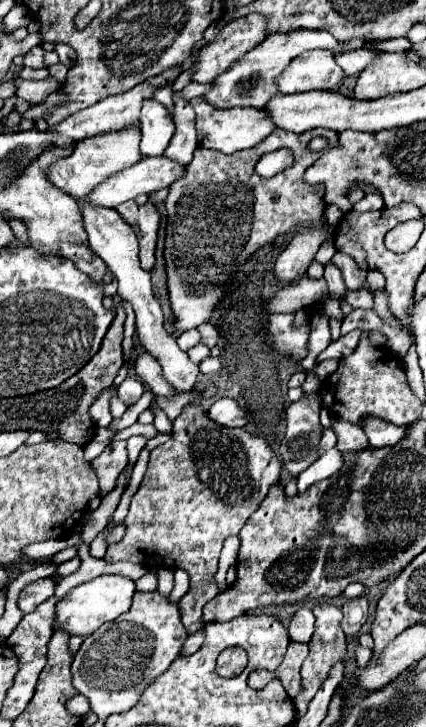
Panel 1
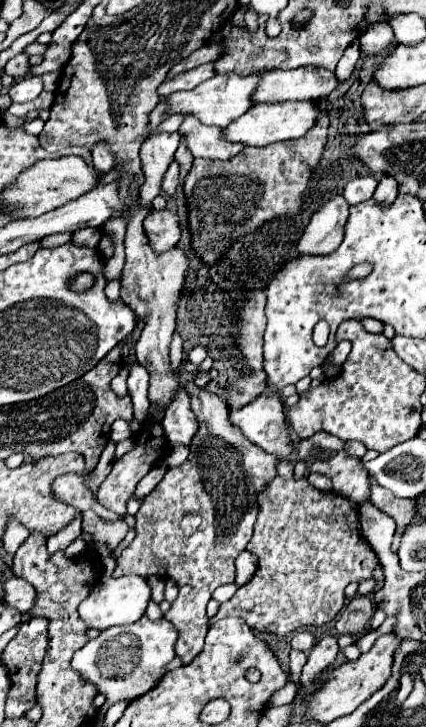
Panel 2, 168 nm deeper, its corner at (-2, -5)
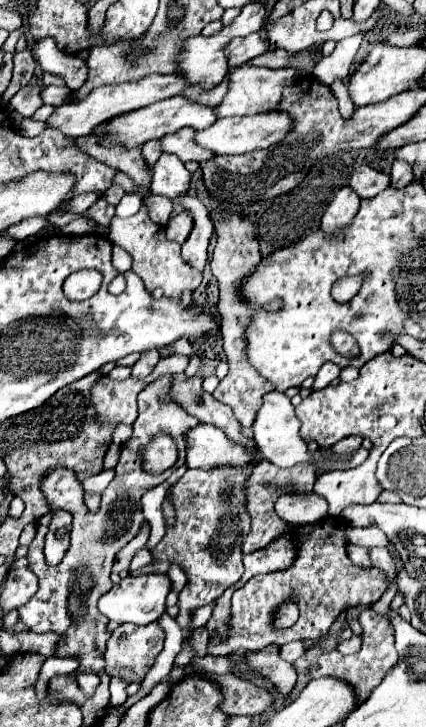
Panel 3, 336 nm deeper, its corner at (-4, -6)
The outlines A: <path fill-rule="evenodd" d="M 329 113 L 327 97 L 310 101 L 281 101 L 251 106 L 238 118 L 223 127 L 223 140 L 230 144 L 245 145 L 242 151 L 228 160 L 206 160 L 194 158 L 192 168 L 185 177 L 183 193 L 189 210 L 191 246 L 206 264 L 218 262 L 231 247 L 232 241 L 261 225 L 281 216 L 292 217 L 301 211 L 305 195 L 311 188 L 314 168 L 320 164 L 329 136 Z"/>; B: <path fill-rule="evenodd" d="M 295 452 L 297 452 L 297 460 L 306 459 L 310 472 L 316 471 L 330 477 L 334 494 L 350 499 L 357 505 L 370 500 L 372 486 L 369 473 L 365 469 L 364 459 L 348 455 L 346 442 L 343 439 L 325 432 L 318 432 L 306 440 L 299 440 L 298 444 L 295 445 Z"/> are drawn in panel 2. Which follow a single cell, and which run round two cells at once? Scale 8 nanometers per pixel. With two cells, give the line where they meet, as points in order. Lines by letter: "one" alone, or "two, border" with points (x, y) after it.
A: two, border (315, 102), (317, 117), (303, 135), (263, 146), (245, 146)
B: one

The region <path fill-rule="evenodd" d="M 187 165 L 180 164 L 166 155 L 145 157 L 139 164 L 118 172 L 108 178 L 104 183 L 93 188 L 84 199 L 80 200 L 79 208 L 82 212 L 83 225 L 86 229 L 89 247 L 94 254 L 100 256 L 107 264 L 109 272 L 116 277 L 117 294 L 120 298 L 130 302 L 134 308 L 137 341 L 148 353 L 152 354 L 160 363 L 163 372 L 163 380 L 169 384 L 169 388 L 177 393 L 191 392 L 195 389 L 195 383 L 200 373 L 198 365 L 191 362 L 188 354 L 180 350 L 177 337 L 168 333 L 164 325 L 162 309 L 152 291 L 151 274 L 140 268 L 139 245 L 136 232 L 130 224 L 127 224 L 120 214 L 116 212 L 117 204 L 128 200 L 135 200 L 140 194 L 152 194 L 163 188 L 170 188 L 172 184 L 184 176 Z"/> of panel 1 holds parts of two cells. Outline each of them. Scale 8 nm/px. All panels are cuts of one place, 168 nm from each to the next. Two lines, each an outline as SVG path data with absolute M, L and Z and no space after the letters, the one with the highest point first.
M166 155L145 157L139 164L134 164L123 172L118 172L115 176L108 178L104 183L98 184L98 187L93 188L83 200L98 206L116 208L117 204L135 200L140 194L149 195L163 188L169 189L186 172L187 165L180 164Z
M83 199L79 202L80 212L82 212L83 225L86 229L89 247L94 254L100 256L101 260L107 264L109 272L116 277L117 294L120 298L130 302L134 308L136 325L135 331L137 341L148 353L152 354L160 363L163 372L163 380L169 384L169 388L177 393L191 392L195 389L195 383L200 373L198 365L191 362L188 354L180 350L177 344L177 337L168 333L164 325L162 309L157 302L152 291L151 274L140 268L139 245L136 232L130 224L127 224L115 208L98 206L87 203Z

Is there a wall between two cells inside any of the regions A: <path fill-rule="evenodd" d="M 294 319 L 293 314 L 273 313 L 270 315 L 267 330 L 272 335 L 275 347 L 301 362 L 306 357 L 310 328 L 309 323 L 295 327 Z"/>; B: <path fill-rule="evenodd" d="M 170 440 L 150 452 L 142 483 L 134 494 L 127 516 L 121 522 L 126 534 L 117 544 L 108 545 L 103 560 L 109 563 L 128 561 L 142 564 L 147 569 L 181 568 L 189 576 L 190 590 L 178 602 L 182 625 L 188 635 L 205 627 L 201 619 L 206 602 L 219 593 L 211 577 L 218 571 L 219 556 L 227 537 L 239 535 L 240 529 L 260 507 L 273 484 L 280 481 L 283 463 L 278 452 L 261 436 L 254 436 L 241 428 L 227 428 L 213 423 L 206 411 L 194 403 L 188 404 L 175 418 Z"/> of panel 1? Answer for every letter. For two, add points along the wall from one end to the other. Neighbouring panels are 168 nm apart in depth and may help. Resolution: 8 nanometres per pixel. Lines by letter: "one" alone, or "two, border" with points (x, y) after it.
A: one
B: one

